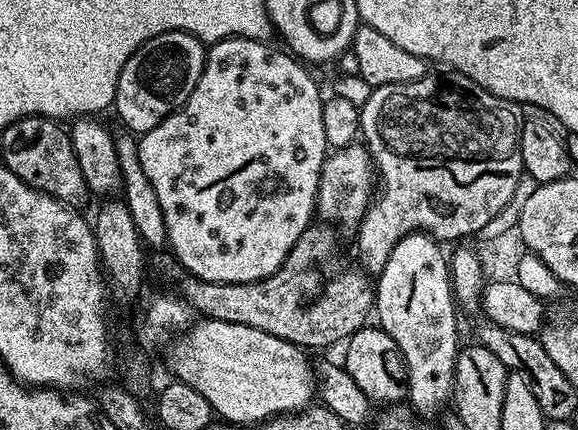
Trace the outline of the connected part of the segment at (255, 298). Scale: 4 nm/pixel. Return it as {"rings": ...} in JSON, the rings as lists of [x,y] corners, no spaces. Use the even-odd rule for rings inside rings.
{"rings":[[[327,224],[308,226],[305,232],[301,232],[297,244],[293,244],[289,256],[285,256],[281,268],[265,276],[265,280],[249,284],[217,284],[185,273],[183,267],[178,264],[171,264],[167,274],[171,278],[183,277],[179,282],[180,288],[183,289],[181,297],[192,311],[203,318],[216,318],[233,324],[245,324],[249,328],[261,328],[261,332],[269,332],[269,336],[289,340],[294,346],[331,346],[334,342],[342,343],[352,338],[362,326],[368,325],[375,304],[375,287],[372,279],[354,265],[343,266],[342,260],[339,259],[339,246],[335,243],[334,232],[336,233]]]}

